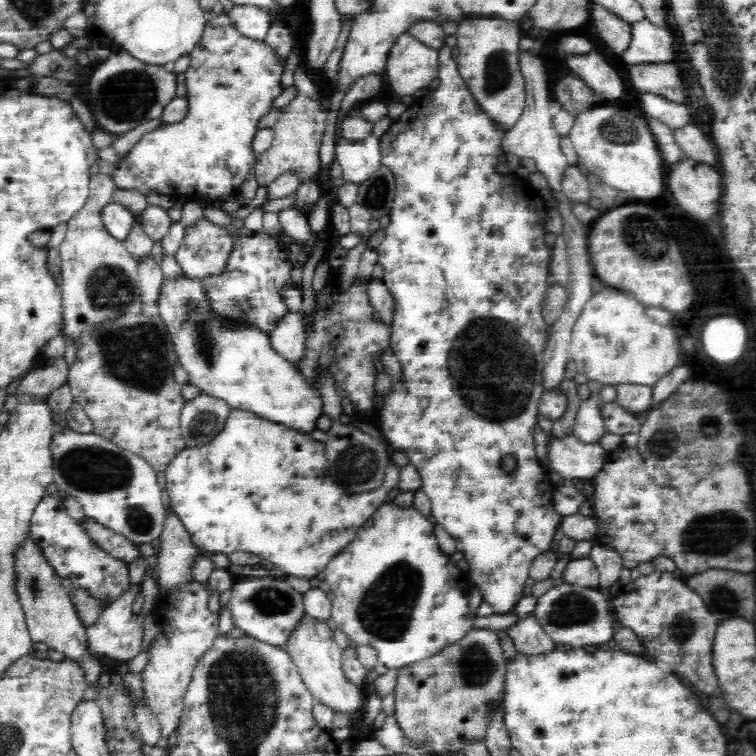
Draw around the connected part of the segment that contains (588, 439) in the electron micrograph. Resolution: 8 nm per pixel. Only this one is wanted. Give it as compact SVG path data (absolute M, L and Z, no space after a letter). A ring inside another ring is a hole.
M592 394L580 404L571 434L584 444L598 443L606 433L602 410L602 400L598 394Z

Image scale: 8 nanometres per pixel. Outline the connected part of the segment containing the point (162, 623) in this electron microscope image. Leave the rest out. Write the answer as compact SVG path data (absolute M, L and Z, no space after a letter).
M188 579L169 591L160 592L153 606L157 635L149 652L149 661L140 673L140 684L150 710L159 720L162 738L168 739L178 726L184 708L183 696L195 666L219 634L219 615L208 610L209 599L206 586Z

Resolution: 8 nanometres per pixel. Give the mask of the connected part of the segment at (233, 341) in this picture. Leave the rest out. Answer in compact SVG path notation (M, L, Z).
M180 276L164 278L157 302L157 315L163 320L168 335L173 342L177 360L189 376L189 384L198 387L202 393L228 403L233 409L247 410L260 418L288 426L303 433L315 430L316 421L323 414L323 403L319 388L295 366L278 354L271 345L270 339L258 329L236 329L226 327L212 315L206 295L200 286L200 280Z

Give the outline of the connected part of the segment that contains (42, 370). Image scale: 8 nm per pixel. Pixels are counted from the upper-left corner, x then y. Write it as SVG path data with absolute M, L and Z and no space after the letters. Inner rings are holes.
M64 356L45 357L20 380L20 386L18 386L15 396L21 398L24 395L34 395L47 398L58 388L67 385L68 375L69 366L66 364Z

